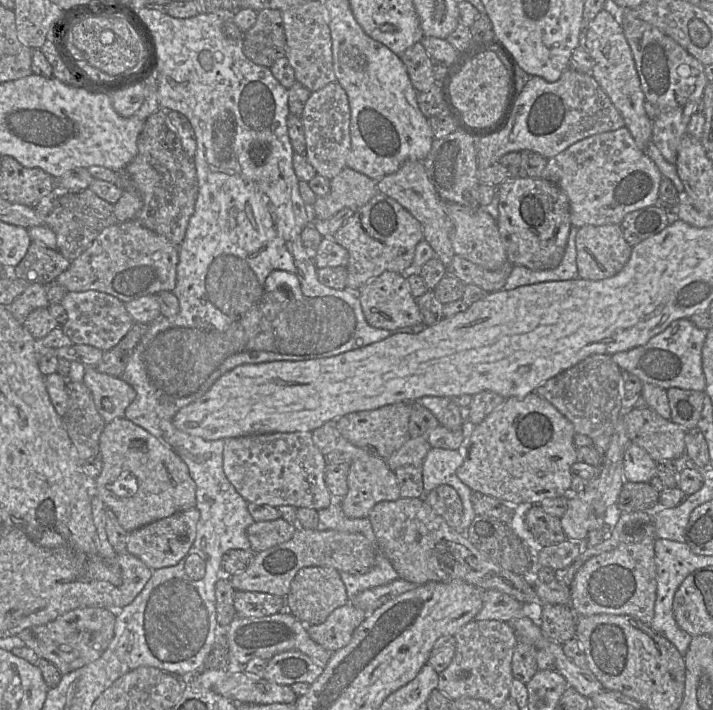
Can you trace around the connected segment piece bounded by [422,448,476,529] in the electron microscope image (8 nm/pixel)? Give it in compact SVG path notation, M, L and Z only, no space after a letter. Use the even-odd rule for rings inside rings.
M431 448L422 463L424 495L446 484L458 493L463 505L461 526L468 529L476 513L471 502L472 490L457 477L457 469L463 464L463 451Z

